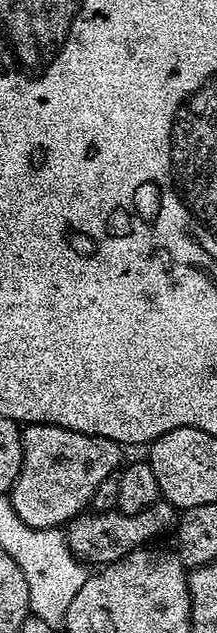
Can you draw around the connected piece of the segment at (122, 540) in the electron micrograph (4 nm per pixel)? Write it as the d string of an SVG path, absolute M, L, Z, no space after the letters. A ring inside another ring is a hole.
M167 502L151 504L146 510L142 510L138 514L126 514L119 510L111 512L88 510L68 521L66 539L77 560L87 562L89 565L103 566L113 564L114 561L120 560L136 548L151 545L155 541L152 540L155 536L162 535L168 527L169 531L173 524L174 509Z

